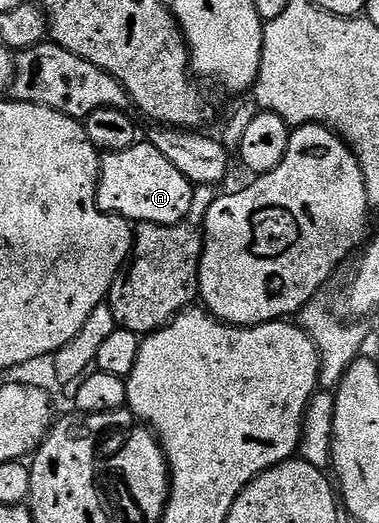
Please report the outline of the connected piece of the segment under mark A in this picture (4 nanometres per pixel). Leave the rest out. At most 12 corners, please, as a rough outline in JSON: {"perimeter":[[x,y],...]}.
{"perimeter":[[152,143],[101,158],[96,204],[136,225],[192,215],[194,184]]}

